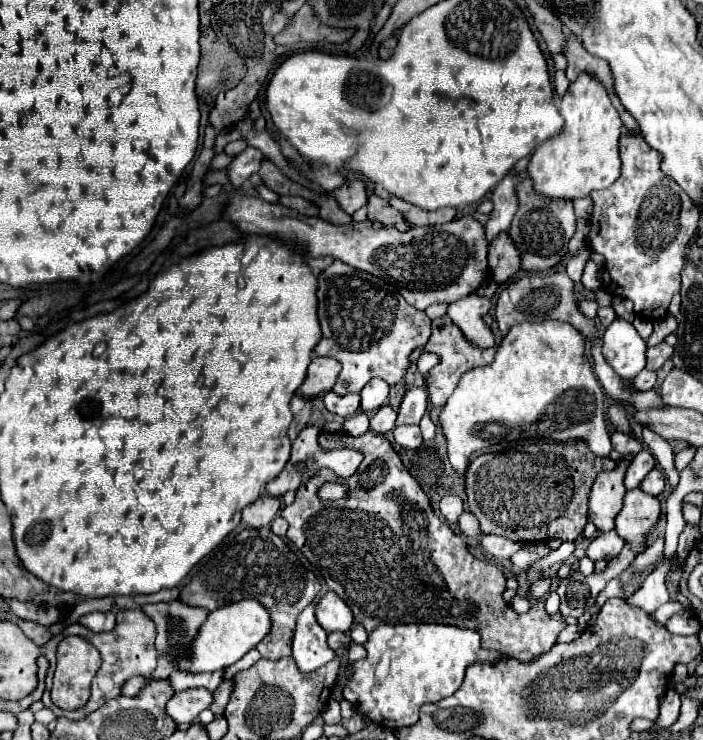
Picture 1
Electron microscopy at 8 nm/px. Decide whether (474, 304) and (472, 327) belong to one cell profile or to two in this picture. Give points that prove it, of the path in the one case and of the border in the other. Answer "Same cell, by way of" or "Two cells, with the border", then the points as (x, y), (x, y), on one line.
Same cell, by way of (472, 316)

